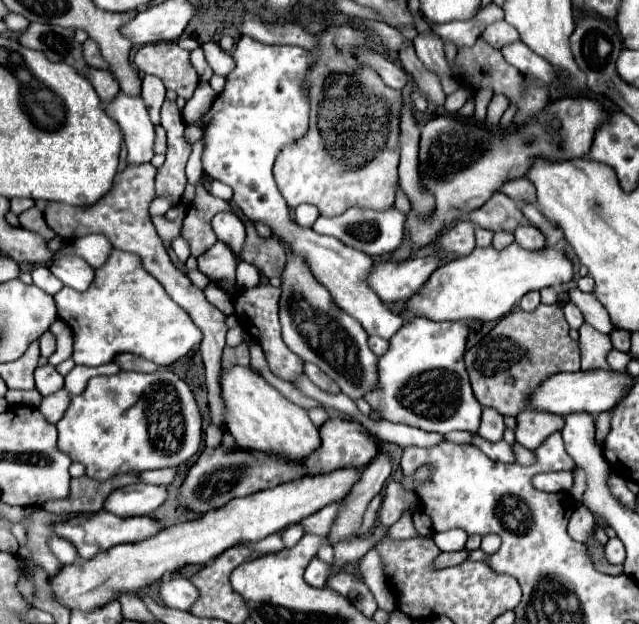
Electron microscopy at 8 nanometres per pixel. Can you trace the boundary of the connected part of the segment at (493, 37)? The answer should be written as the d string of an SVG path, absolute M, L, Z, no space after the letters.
M496 21L496 23L488 25L488 29L484 29L484 33L480 37L484 41L488 41L496 49L500 49L500 47L504 47L504 45L520 39L518 31L512 25L508 25L506 21Z

